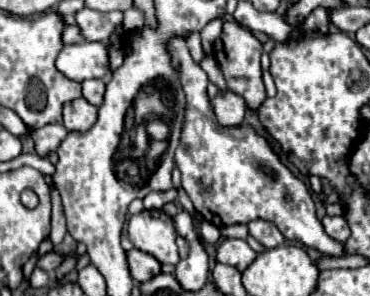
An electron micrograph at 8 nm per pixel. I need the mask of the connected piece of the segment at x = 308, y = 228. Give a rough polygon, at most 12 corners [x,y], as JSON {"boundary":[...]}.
{"boundary":[[181,35],[167,53],[187,97],[175,165],[217,227],[273,221],[347,255],[307,185],[251,125],[223,127]]}

